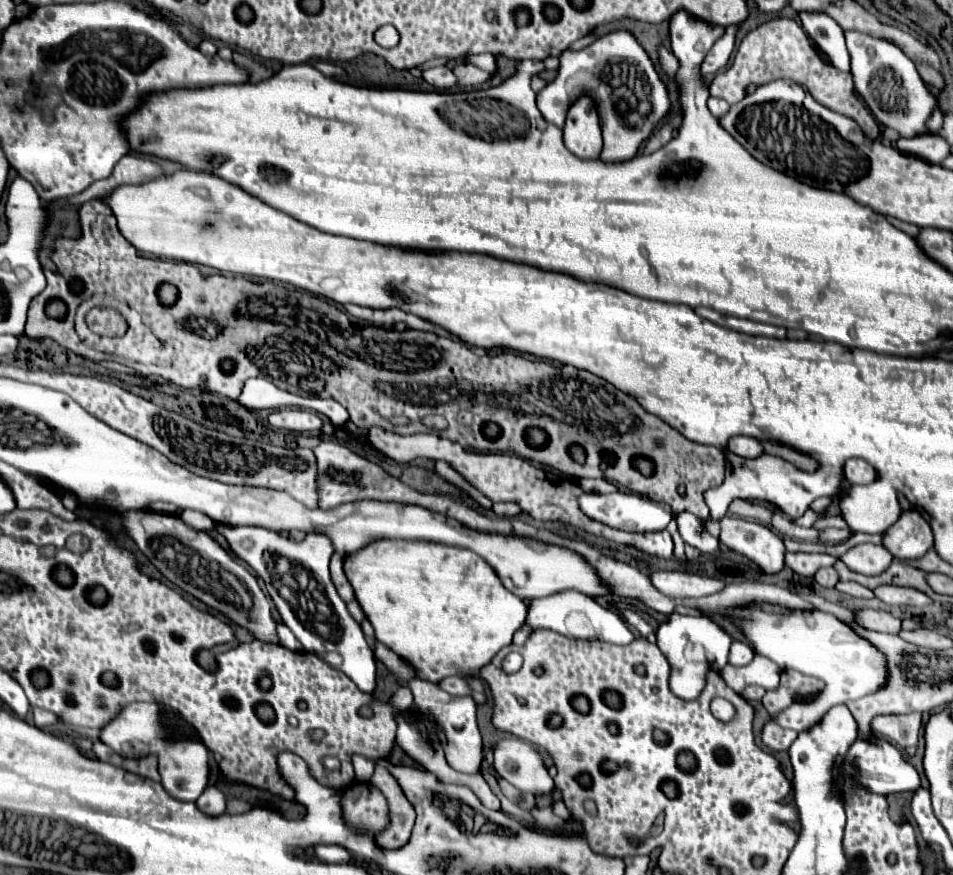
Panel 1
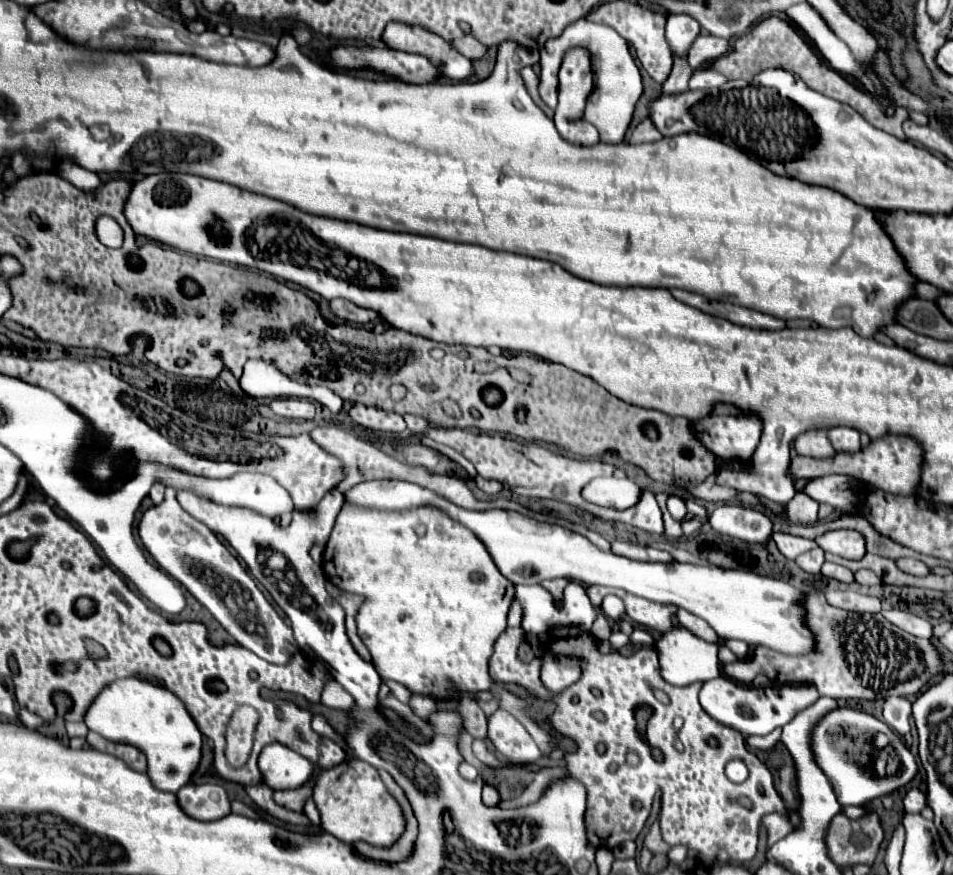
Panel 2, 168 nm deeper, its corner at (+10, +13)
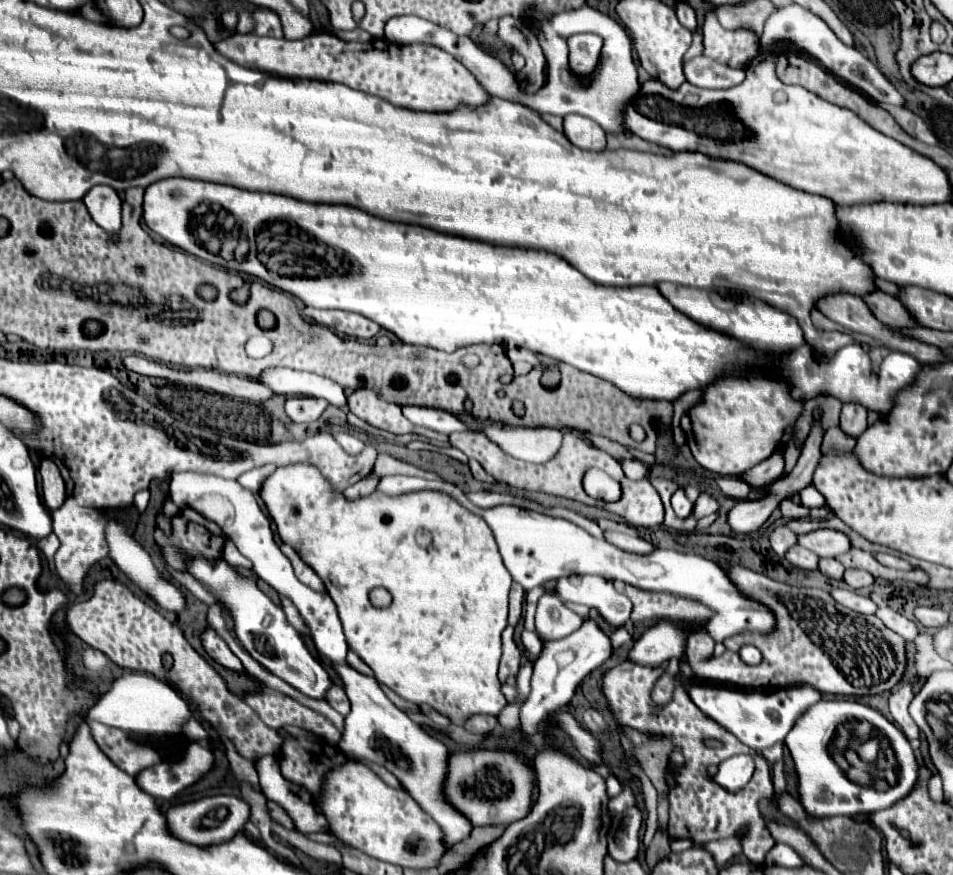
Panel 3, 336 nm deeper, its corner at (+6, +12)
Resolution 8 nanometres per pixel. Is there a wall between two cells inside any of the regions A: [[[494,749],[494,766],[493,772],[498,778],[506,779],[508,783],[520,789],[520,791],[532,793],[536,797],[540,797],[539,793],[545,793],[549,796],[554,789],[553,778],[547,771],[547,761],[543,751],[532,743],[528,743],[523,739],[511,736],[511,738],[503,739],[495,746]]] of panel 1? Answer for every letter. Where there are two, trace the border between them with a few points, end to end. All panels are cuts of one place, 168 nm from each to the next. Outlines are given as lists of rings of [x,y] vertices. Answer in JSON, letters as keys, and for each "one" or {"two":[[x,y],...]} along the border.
{"A":"one"}

